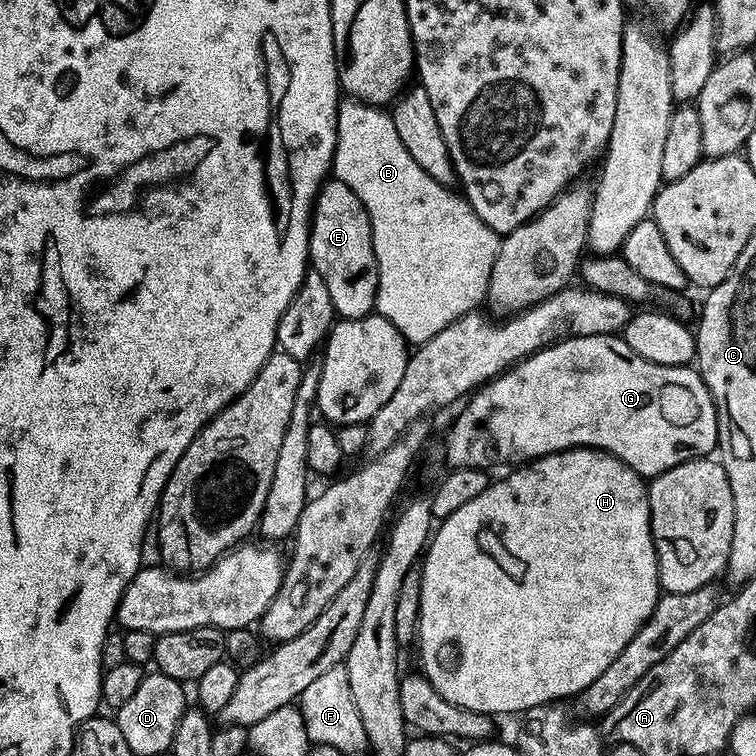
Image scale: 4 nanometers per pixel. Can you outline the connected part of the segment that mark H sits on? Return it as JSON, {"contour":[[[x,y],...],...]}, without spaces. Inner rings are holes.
{"contour":[[[568,448],[549,456],[539,456],[527,466],[509,471],[505,480],[493,479],[478,498],[466,502],[459,510],[454,510],[450,518],[439,521],[430,537],[430,543],[422,556],[420,581],[422,582],[422,602],[420,603],[420,627],[418,629],[418,649],[424,663],[423,675],[450,702],[475,712],[517,712],[523,714],[539,704],[563,701],[563,696],[575,697],[583,692],[590,682],[622,654],[626,642],[638,634],[638,630],[650,618],[654,606],[659,602],[662,589],[656,551],[652,541],[650,526],[650,506],[645,477],[639,476],[630,466],[626,466],[616,456],[601,452],[598,448]]]}

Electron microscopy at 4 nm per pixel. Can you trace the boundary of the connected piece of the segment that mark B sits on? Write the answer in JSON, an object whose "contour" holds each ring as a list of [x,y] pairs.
{"contour":[[[341,99],[336,115],[336,153],[332,159],[332,172],[335,179],[350,186],[350,190],[358,194],[362,206],[366,206],[378,262],[375,311],[386,317],[409,345],[425,344],[434,338],[434,334],[446,330],[450,322],[485,303],[490,270],[494,270],[494,258],[500,249],[501,233],[486,226],[459,191],[430,178],[430,174],[410,158],[410,150],[402,146],[402,138],[398,138],[398,130],[394,130],[392,117],[383,107],[357,99]]]}

